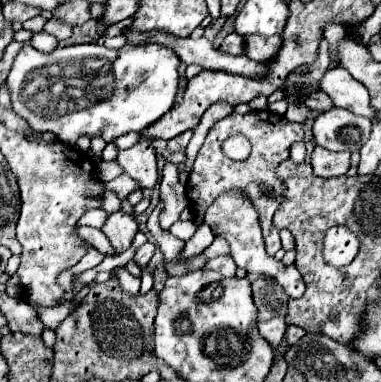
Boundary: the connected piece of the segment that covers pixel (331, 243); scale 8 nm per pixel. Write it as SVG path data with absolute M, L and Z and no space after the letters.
M332 226L324 236L324 260L332 266L346 266L358 254L360 242L346 226Z

